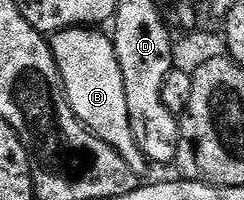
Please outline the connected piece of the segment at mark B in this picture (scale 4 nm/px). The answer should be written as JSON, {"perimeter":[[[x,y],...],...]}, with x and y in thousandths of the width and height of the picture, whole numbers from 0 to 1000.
{"perimeter":[[[340,130],[225,160],[201,185],[201,210],[213,270],[230,290],[254,435],[270,445],[270,505],[295,530],[311,590],[328,590],[328,610],[365,660],[443,710],[443,730],[459,730],[459,750],[475,750],[492,790],[508,790],[508,810],[541,830],[541,850],[566,885],[594,885],[607,805],[598,775],[574,750],[574,730],[557,730],[557,690],[541,670],[541,610],[525,590],[525,490],[508,470],[508,370],[492,370],[492,310],[475,290],[463,195],[439,165],[430,180],[418,150]]]}

